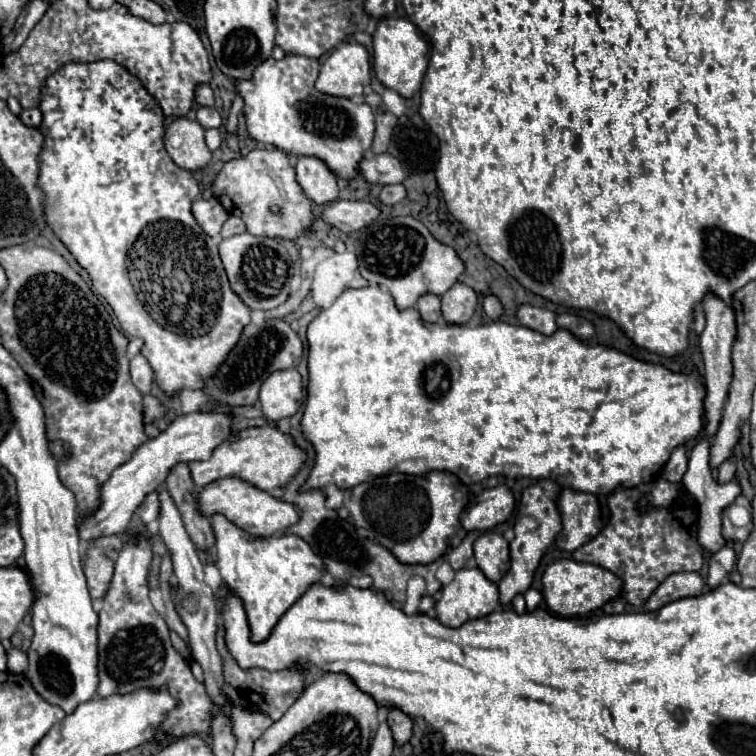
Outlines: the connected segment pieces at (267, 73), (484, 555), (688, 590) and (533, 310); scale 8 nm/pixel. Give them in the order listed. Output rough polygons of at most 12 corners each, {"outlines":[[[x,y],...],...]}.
{"outlines":[[[320,60],[236,80],[250,136],[344,180],[374,138],[366,102],[316,92]],[[484,532],[474,558],[484,576],[500,582],[510,568],[502,534]],[[698,572],[668,576],[644,602],[644,610],[686,596],[698,596],[704,580]],[[522,304],[516,318],[522,326],[550,336],[556,314]]]}

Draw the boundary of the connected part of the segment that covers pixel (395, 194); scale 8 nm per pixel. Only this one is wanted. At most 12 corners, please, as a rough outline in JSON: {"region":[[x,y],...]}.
{"region":[[404,184],[384,186],[380,200],[398,204],[406,198]]}

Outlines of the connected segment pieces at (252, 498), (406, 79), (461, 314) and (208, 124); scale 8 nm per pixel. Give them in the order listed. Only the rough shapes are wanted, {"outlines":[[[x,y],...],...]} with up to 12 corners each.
{"outlines":[[[240,478],[210,482],[200,512],[252,536],[300,520],[292,504]],[[406,18],[374,32],[374,74],[402,98],[422,84],[430,48]],[[456,282],[442,296],[448,324],[468,324],[476,292]],[[200,108],[196,116],[204,128],[220,128],[214,108]]]}

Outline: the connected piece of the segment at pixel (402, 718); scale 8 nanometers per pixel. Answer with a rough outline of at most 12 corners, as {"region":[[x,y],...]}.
{"region":[[392,708],[388,726],[396,746],[404,746],[412,736],[412,720]]}

